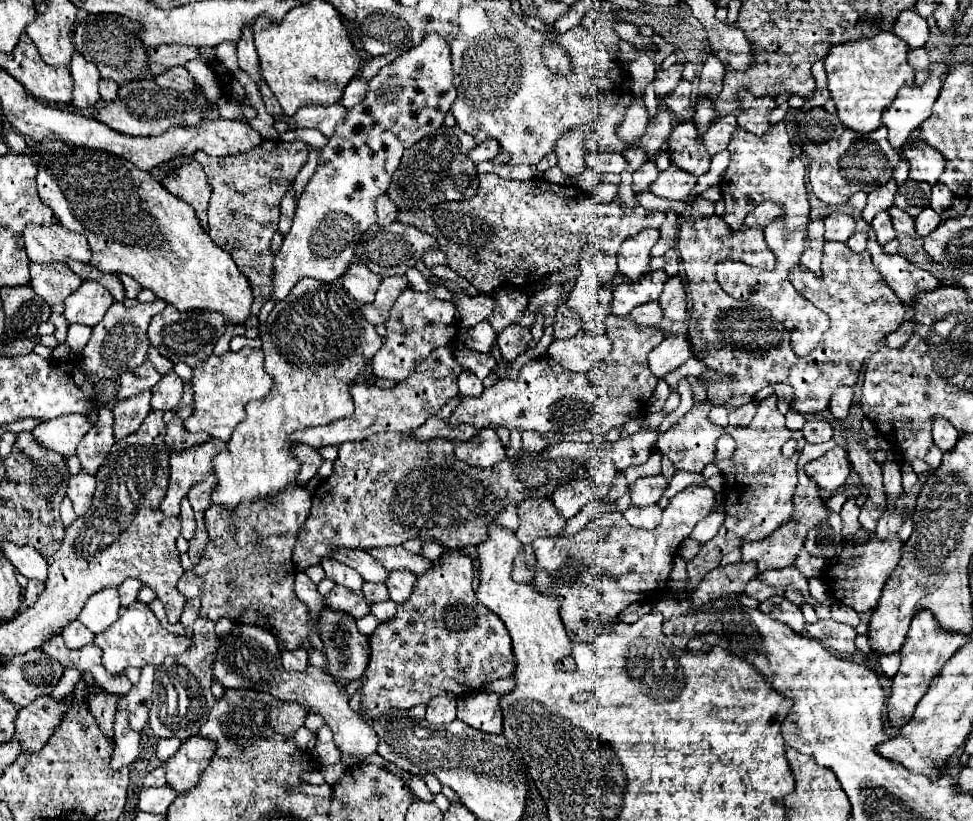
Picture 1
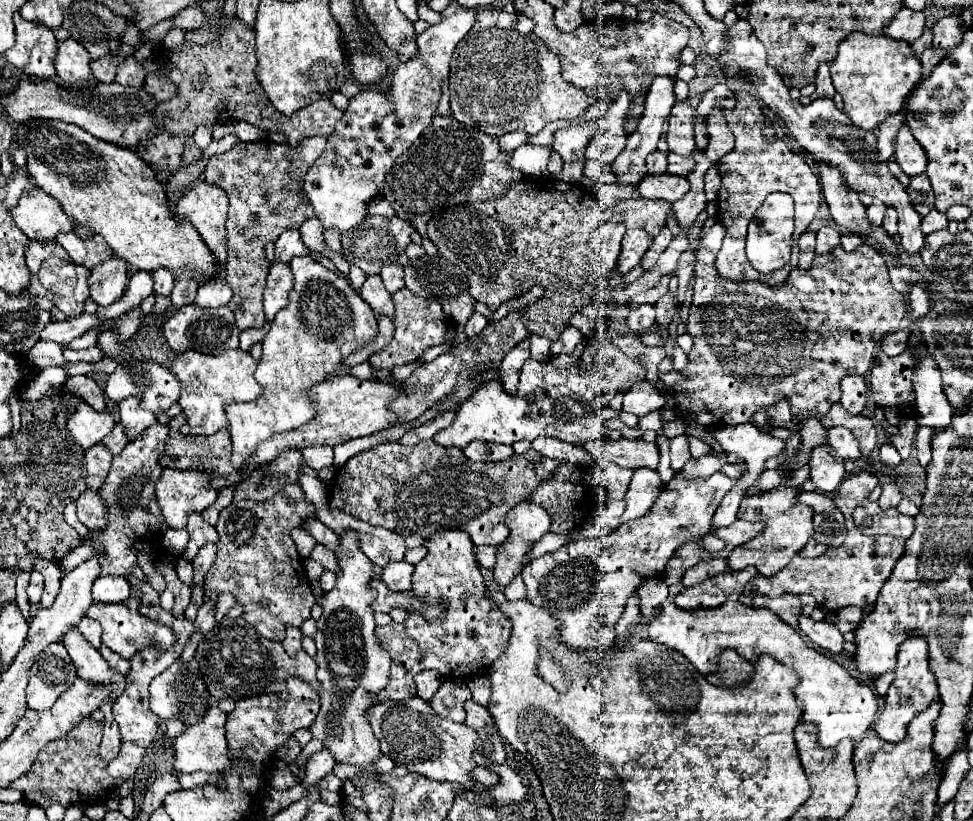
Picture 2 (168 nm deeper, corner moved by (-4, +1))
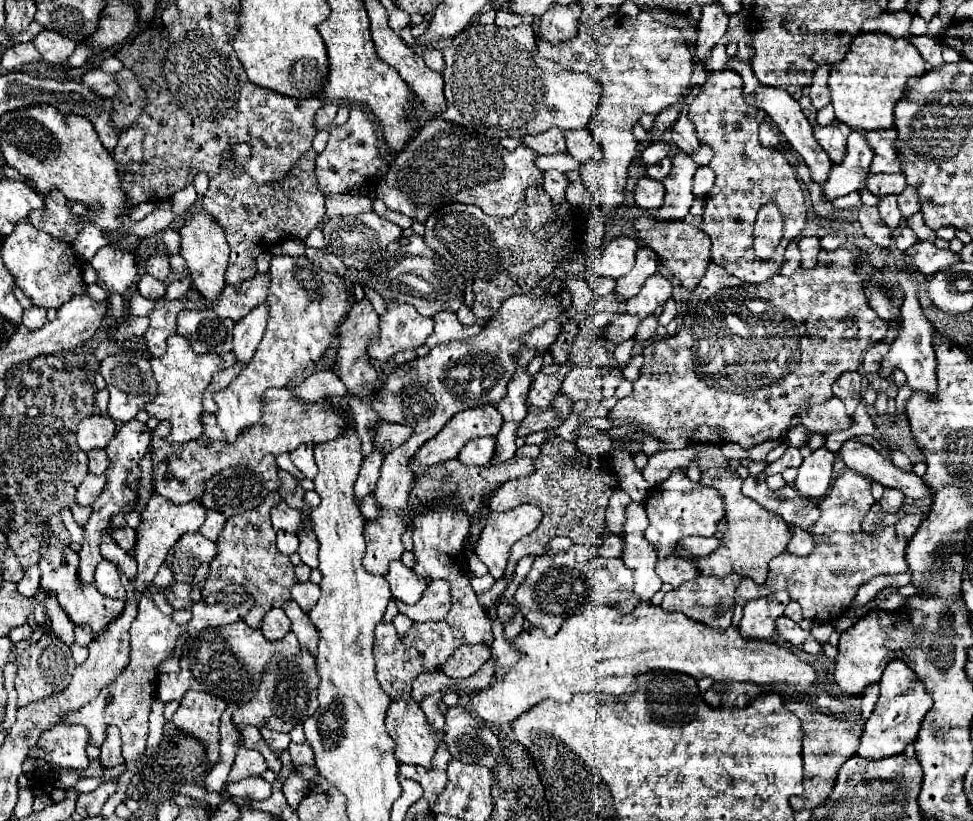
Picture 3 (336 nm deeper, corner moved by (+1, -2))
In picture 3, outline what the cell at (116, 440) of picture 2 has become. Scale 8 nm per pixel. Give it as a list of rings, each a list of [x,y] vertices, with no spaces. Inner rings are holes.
[[[90,450],[88,452],[88,472],[90,474],[104,474],[108,468],[108,456],[104,450]]]

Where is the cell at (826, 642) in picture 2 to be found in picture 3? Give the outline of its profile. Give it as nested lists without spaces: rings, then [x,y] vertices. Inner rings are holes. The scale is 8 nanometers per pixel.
[[[786,616],[778,618],[776,634],[782,636],[788,644],[792,644],[794,648],[798,648],[802,652],[808,652],[808,654],[820,654],[822,652],[822,646],[812,638],[812,634],[806,632],[806,630],[802,630],[796,622],[792,622]]]

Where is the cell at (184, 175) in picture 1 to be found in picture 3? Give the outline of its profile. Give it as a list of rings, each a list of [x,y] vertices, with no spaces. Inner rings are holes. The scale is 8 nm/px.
[[[198,210],[190,220],[186,220],[186,224],[180,228],[180,236],[182,236],[182,250],[180,254],[186,260],[186,266],[190,270],[192,276],[192,284],[194,288],[202,294],[202,298],[206,298],[208,302],[216,302],[218,296],[222,294],[226,282],[224,282],[224,272],[228,266],[228,256],[230,256],[230,248],[228,242],[224,238],[222,228],[202,210]]]

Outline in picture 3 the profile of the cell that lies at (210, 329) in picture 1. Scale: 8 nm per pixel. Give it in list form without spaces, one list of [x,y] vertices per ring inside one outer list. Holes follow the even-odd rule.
[[[182,310],[178,314],[178,334],[186,336],[192,342],[196,354],[226,354],[232,350],[232,332],[234,322],[220,318],[214,310],[190,312]]]

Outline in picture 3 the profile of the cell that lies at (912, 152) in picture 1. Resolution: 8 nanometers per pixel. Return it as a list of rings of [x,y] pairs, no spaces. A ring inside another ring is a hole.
[[[872,130],[872,132],[864,132],[866,142],[870,144],[870,148],[874,150],[874,158],[870,164],[870,172],[872,174],[894,174],[894,172],[902,172],[898,156],[896,156],[896,130]]]

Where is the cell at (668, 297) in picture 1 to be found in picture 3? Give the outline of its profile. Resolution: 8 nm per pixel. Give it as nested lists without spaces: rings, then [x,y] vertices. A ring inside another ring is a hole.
[[[650,314],[648,318],[644,318],[644,320],[640,322],[640,326],[638,326],[636,334],[634,334],[634,340],[638,340],[638,342],[650,340],[650,338],[654,336],[654,332],[656,332],[656,326],[658,326],[658,318]]]

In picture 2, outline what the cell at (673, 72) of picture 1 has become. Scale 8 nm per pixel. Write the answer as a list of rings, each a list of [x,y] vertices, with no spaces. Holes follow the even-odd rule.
[[[655,77],[655,81],[649,87],[649,93],[645,97],[645,111],[637,125],[637,131],[627,137],[627,147],[611,165],[611,169],[617,175],[631,175],[631,177],[619,177],[619,183],[631,185],[631,183],[639,183],[645,177],[645,173],[647,173],[645,159],[647,159],[647,155],[657,151],[657,141],[663,135],[663,125],[667,123],[667,117],[669,117],[673,105],[675,105],[675,81],[671,77]],[[633,175],[639,175],[639,177],[633,177]]]

